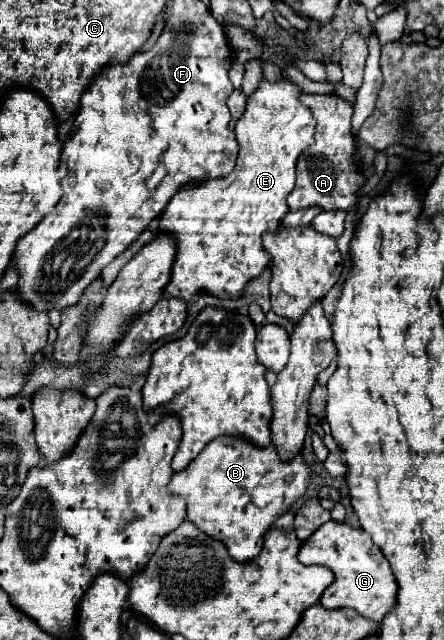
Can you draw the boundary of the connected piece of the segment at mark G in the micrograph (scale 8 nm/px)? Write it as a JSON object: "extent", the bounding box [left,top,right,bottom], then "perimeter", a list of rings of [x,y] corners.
{"extent":[298,520,398,622],"perimeter":[[[330,520],[324,526],[320,526],[320,530],[316,530],[312,538],[308,538],[300,546],[298,560],[306,566],[310,564],[328,566],[336,574],[336,580],[332,582],[332,586],[328,586],[328,590],[320,598],[320,604],[326,608],[354,608],[366,618],[382,622],[388,610],[392,610],[392,606],[396,604],[398,584],[388,566],[388,560],[384,558],[384,554],[380,554],[380,548],[362,528]]]}

